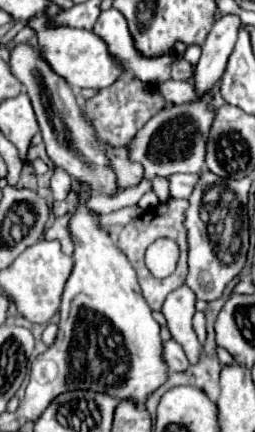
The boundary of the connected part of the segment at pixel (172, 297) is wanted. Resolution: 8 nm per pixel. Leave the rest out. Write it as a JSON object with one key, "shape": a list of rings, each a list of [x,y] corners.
{"shape":[[[179,286],[177,290],[169,292],[169,296],[165,298],[165,304],[161,308],[165,320],[167,320],[167,328],[173,336],[173,340],[177,344],[181,344],[181,348],[185,350],[189,362],[197,362],[199,354],[201,354],[201,344],[191,328],[191,318],[195,314],[195,294],[193,290],[189,290],[189,286]]]}

